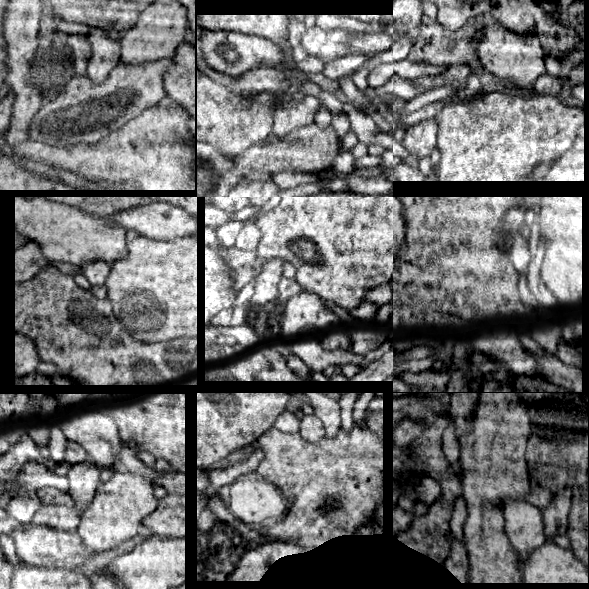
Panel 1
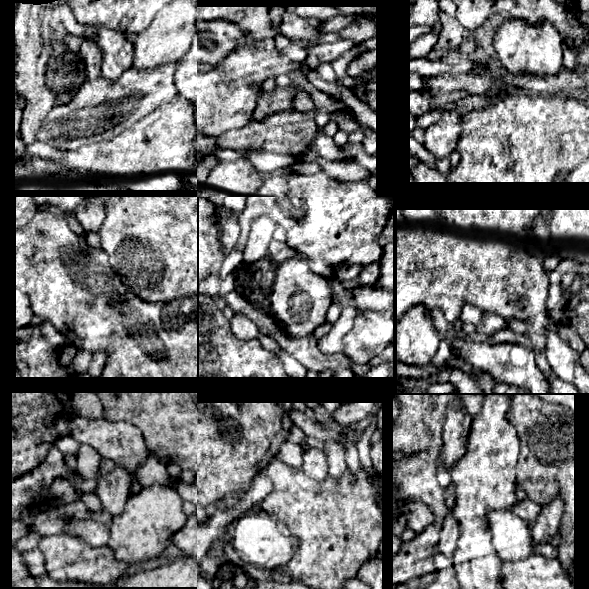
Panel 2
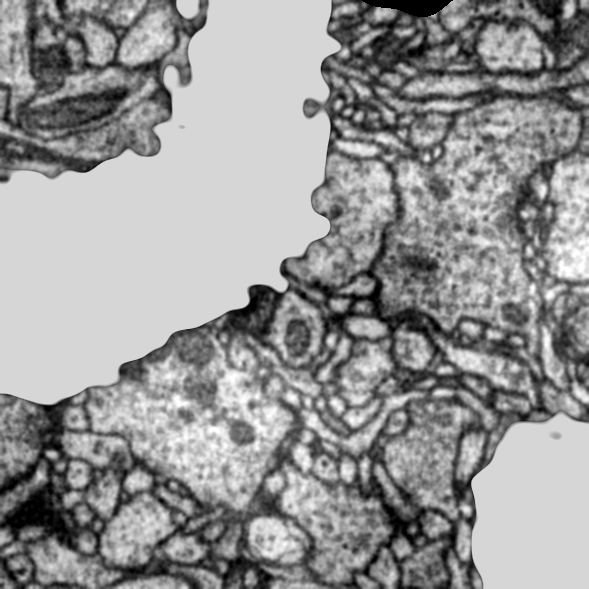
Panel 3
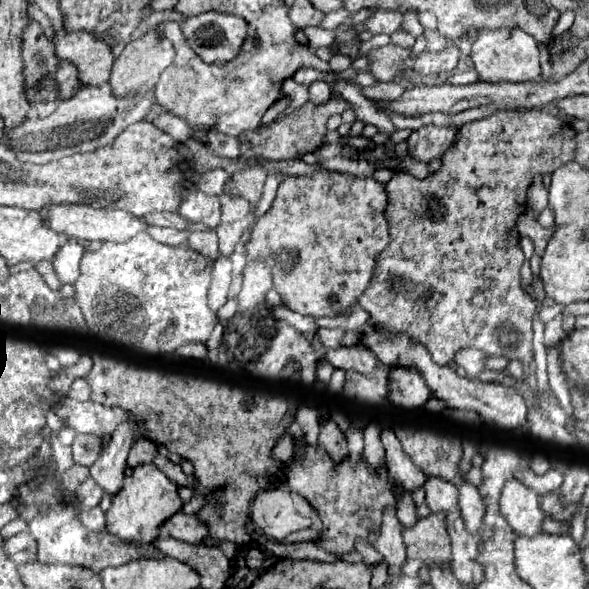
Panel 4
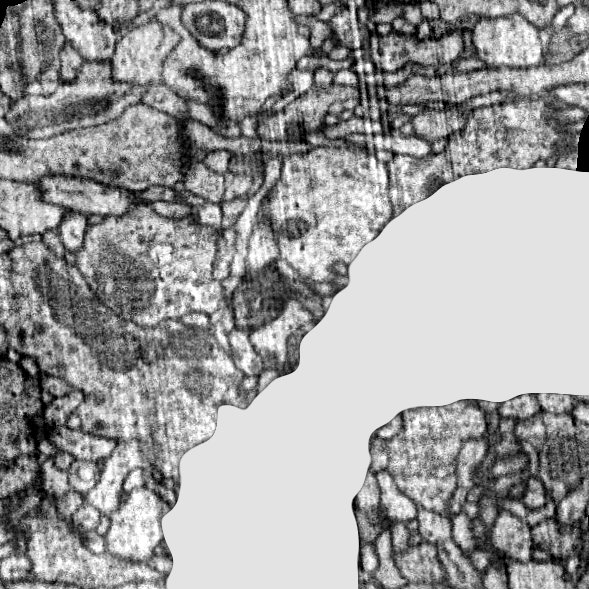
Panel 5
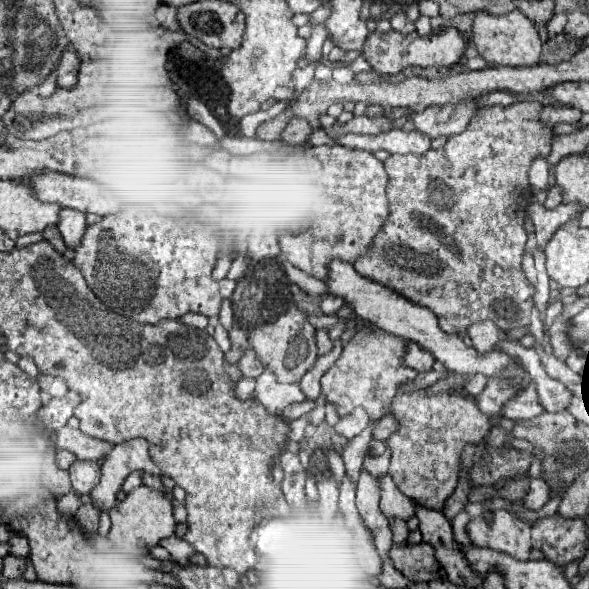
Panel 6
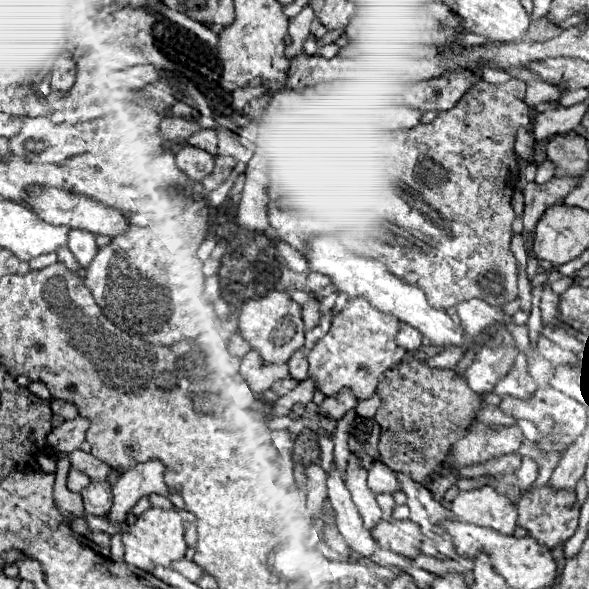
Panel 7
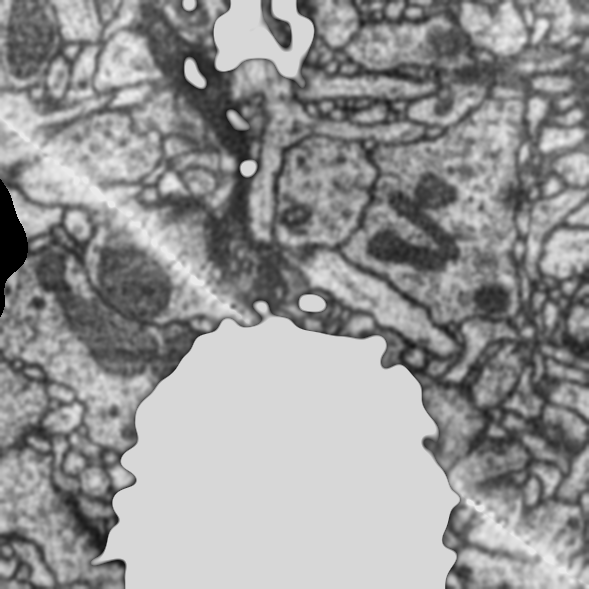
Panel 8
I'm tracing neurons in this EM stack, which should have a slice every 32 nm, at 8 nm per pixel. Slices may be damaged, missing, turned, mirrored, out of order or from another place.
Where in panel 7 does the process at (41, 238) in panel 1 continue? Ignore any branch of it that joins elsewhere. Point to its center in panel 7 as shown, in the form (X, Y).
(9, 225)

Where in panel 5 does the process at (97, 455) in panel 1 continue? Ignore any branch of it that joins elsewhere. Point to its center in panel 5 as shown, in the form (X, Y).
(80, 445)

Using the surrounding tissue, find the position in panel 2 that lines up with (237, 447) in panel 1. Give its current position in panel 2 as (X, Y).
(241, 479)

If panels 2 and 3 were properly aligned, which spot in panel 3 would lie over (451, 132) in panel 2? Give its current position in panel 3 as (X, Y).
(434, 130)

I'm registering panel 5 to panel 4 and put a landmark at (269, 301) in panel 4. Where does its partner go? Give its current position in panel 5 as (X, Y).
(275, 270)

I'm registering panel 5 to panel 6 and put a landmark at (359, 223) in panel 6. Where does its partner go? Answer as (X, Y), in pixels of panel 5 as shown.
(359, 223)

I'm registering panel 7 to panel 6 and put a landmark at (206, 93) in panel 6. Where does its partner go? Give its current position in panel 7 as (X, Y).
(194, 70)

